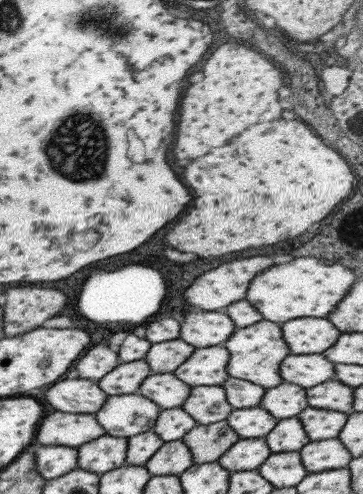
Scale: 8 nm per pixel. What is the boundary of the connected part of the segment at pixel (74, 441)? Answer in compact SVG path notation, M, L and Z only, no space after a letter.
M53 412L45 416L37 428L35 440L41 446L71 446L77 448L103 434L103 428L87 414Z

